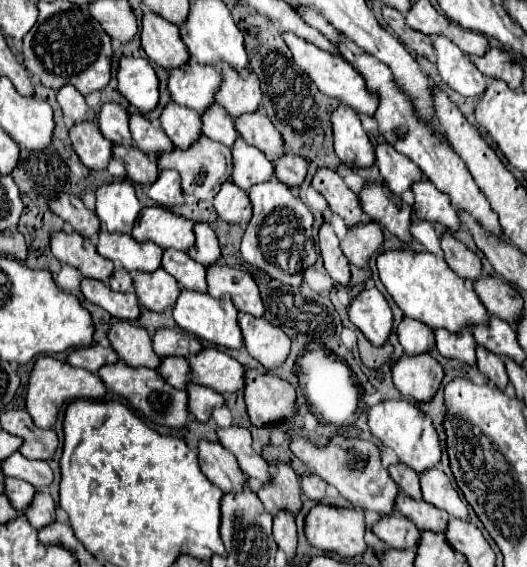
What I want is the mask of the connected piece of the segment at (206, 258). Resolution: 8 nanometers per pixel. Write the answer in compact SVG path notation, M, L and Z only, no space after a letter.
M197 221L193 231L195 231L195 247L191 247L191 251L187 251L189 257L205 267L219 261L221 249L219 249L219 241L217 241L217 235L213 233L213 229L207 223Z

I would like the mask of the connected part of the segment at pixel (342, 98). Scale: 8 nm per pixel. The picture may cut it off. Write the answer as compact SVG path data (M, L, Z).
M283 33L283 41L285 41L287 47L291 49L295 65L311 77L311 81L317 85L317 89L319 89L321 93L325 93L325 95L329 95L329 97L337 97L339 103L349 105L349 107L355 109L359 115L363 115L363 113L365 113L365 115L373 115L373 113L375 113L375 109L377 109L377 105L379 105L379 97L373 95L373 93L369 93L369 91L365 89L365 79L361 77L361 73L355 71L341 55L333 55L333 53L329 53L329 51L323 51L323 49L315 47L313 43L309 43L309 41L305 41L305 39L293 35L293 33Z

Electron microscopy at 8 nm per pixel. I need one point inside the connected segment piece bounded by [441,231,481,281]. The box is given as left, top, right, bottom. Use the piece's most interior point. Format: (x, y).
(463, 261)

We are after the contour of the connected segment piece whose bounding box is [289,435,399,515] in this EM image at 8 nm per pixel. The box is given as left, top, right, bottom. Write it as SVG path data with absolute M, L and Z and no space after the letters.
M293 435L289 449L299 457L307 469L315 475L319 475L323 481L333 485L345 499L349 499L355 507L371 509L379 515L391 515L393 513L393 503L397 497L397 485L389 477L389 471L381 465L379 457L379 447L373 441L363 441L359 437L345 437L345 435L335 435L329 439L327 445L319 447L313 445L309 439Z

